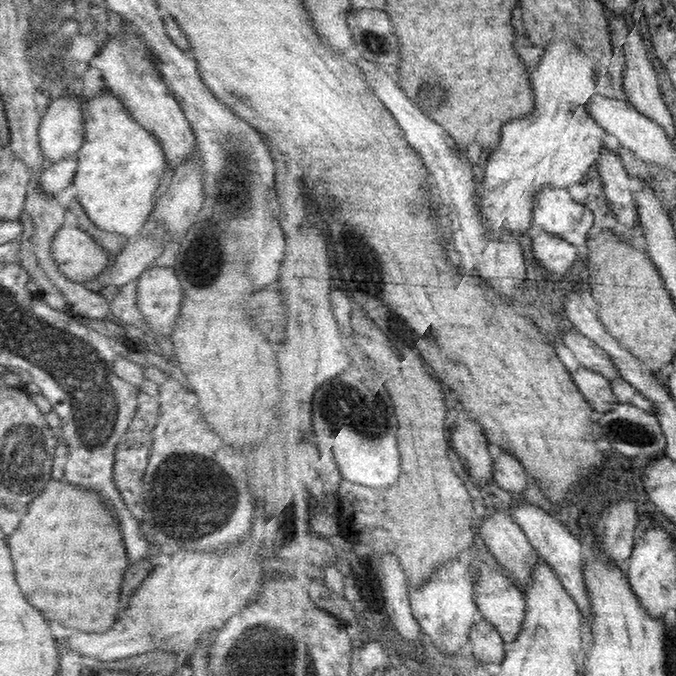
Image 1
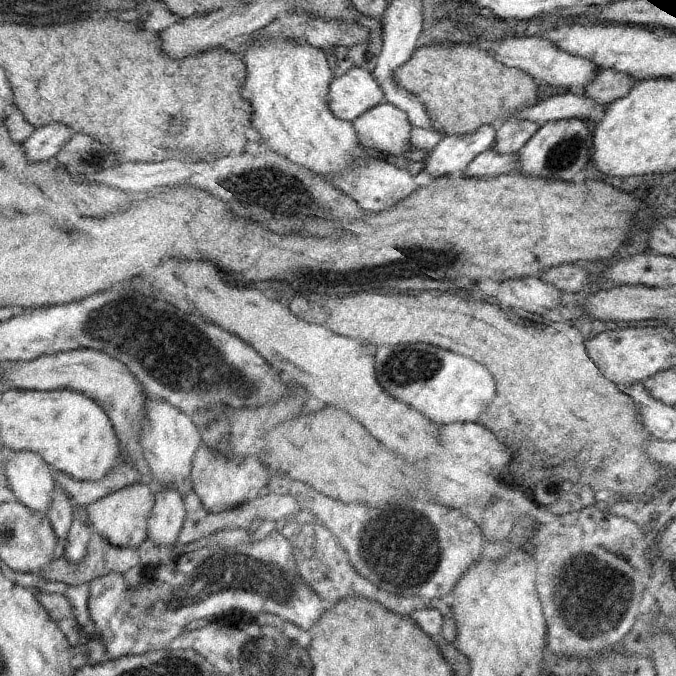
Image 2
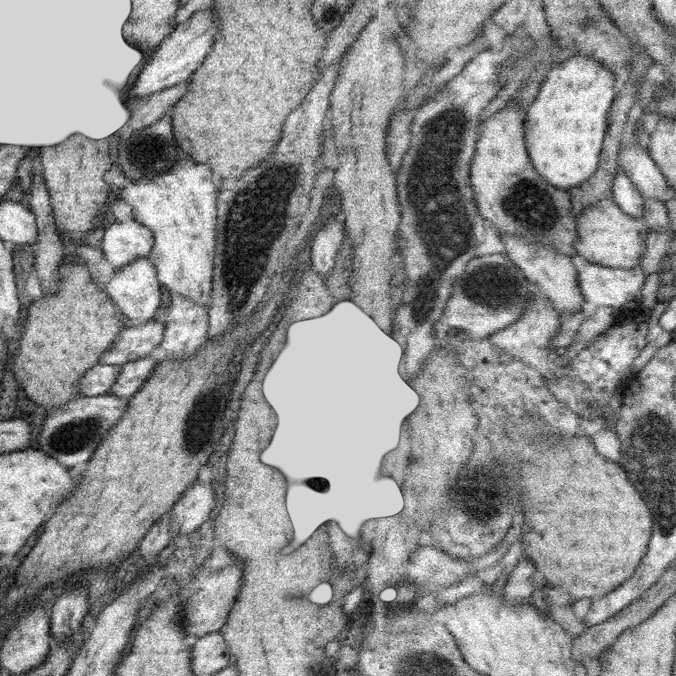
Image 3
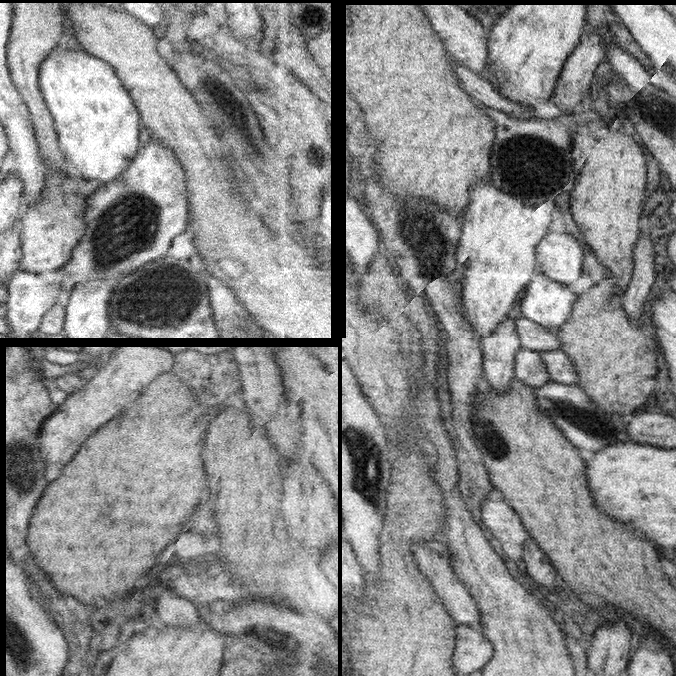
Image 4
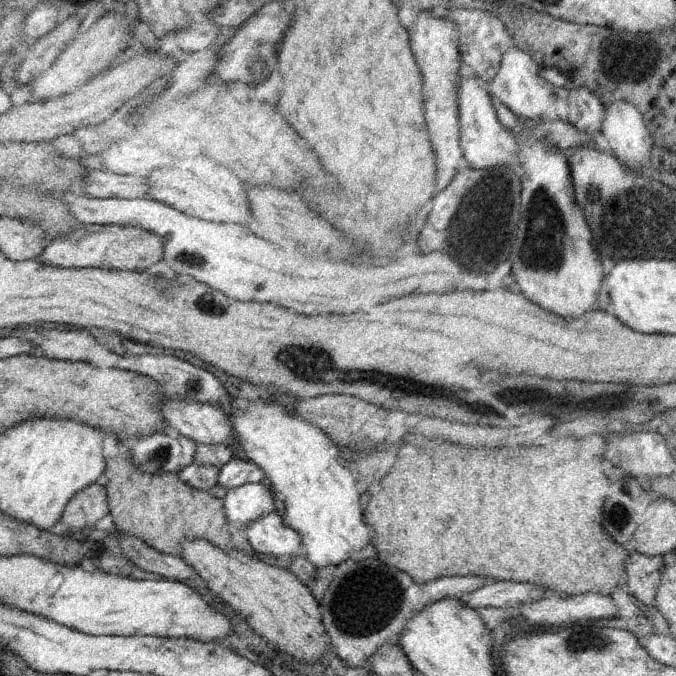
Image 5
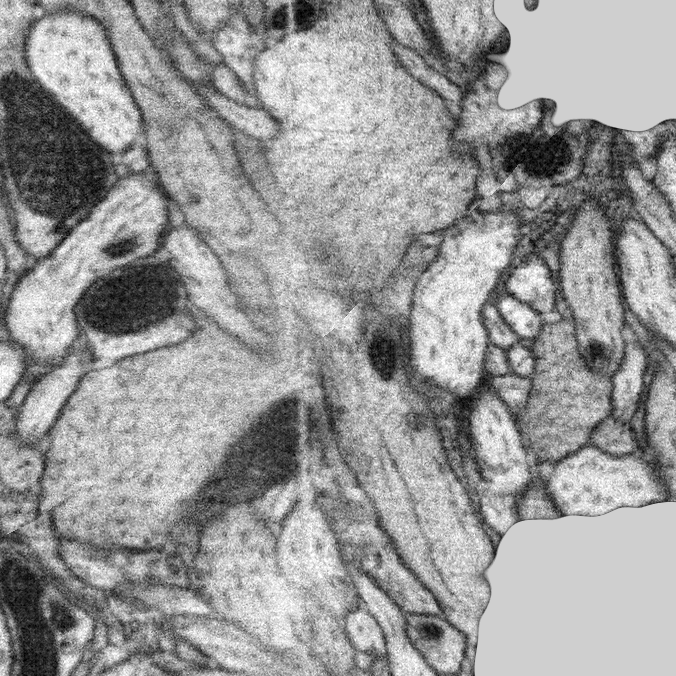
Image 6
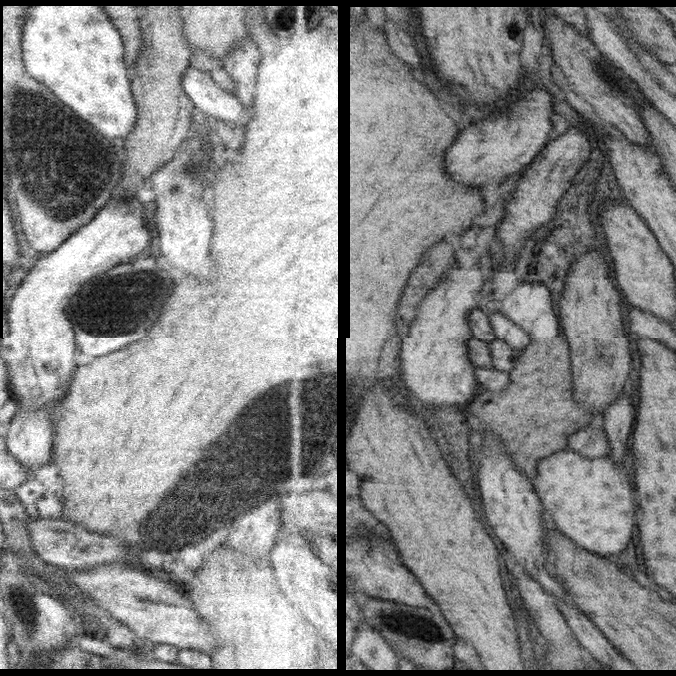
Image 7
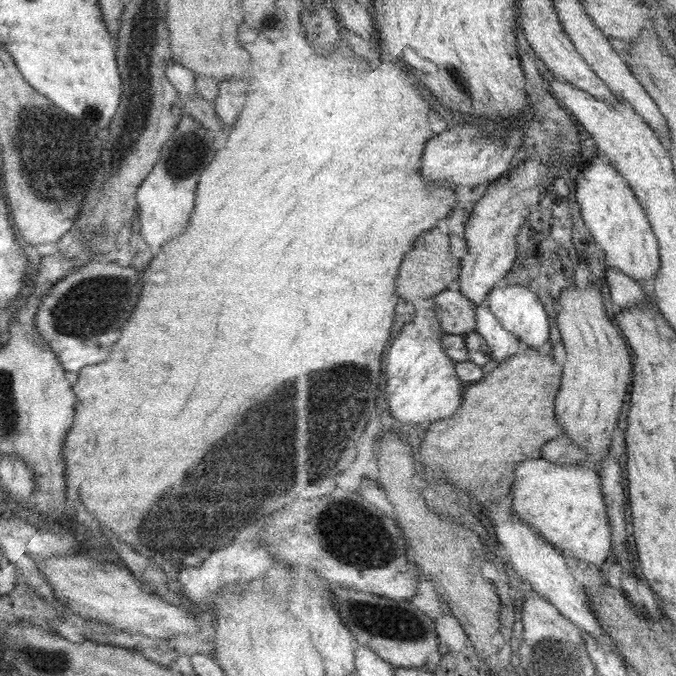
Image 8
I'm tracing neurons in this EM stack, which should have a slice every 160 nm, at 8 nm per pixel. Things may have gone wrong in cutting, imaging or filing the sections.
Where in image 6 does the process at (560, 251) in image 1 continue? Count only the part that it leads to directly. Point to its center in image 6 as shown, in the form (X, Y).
(520, 317)

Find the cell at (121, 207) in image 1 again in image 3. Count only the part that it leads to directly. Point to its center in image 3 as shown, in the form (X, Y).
(564, 129)

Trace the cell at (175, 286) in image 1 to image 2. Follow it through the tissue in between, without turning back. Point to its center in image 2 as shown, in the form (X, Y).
(220, 483)

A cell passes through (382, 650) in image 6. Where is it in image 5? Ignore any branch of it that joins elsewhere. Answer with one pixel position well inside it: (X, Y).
(99, 184)

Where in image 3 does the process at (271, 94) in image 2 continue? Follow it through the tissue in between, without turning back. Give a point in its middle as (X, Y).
(178, 207)

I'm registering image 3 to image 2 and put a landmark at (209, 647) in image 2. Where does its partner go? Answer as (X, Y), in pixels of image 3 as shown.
(667, 384)

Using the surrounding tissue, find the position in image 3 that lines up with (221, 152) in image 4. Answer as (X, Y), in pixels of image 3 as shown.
(441, 144)

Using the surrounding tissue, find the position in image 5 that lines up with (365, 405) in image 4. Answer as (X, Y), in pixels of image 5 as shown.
(269, 310)

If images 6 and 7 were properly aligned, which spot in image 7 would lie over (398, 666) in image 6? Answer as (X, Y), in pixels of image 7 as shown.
(400, 663)

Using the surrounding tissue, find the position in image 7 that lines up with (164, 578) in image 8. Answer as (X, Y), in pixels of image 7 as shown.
(158, 577)

